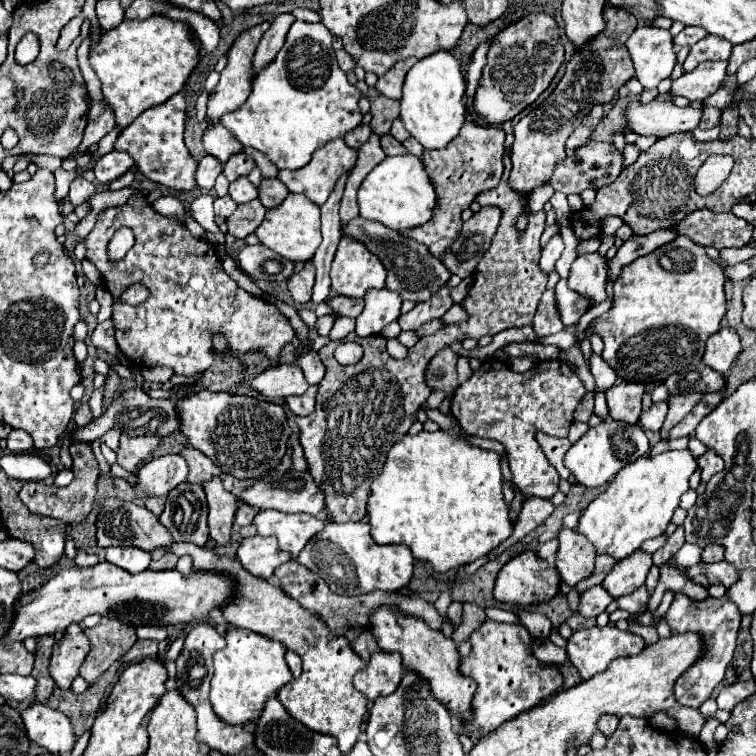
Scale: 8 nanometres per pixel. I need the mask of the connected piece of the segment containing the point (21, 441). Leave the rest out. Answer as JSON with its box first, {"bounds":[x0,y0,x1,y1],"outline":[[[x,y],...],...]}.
{"bounds":[6,430,34,454],"outline":[[[12,430],[6,442],[8,442],[8,450],[14,454],[24,454],[24,452],[34,450],[34,440],[24,430]]]}

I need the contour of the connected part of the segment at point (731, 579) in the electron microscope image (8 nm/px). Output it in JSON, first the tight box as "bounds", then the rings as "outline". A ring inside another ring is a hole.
{"bounds":[704,560,736,588],"outline":[[[726,560],[716,562],[716,564],[704,564],[704,568],[706,568],[706,578],[712,584],[722,584],[730,588],[736,582],[736,570]]]}

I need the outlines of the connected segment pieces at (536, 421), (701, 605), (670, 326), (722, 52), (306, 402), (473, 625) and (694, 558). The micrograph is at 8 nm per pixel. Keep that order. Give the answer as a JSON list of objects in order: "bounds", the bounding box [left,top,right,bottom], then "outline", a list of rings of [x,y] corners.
[{"bounds":[452,356,586,500],"outline":[[[492,356],[492,358],[486,358],[480,364],[480,368],[474,370],[472,376],[464,384],[458,386],[458,390],[452,396],[452,416],[458,420],[458,424],[464,432],[468,432],[472,436],[480,436],[480,438],[498,440],[506,448],[510,472],[512,472],[512,484],[520,490],[524,500],[532,498],[532,496],[550,500],[558,492],[560,474],[550,466],[550,462],[542,454],[542,450],[534,438],[534,432],[540,428],[542,432],[546,432],[550,436],[560,436],[560,438],[568,436],[568,428],[574,422],[572,412],[584,394],[586,394],[584,384],[576,376],[576,372],[562,360],[544,360],[544,362],[538,362],[532,370],[518,374],[518,372],[510,370],[510,366],[506,362]]]},{"bounds":[664,592,740,708],"outline":[[[678,592],[674,596],[674,602],[668,610],[668,614],[664,616],[670,624],[672,632],[700,632],[704,642],[706,642],[706,654],[702,656],[702,660],[698,660],[688,672],[684,672],[680,676],[680,680],[676,682],[676,700],[682,706],[690,706],[690,708],[700,708],[702,702],[706,702],[712,694],[712,690],[722,682],[724,678],[724,670],[728,666],[728,662],[732,660],[732,652],[736,648],[736,636],[738,636],[738,628],[740,628],[740,610],[730,604],[730,600],[724,598],[708,598],[708,600],[692,600],[690,596],[686,596],[684,592]]]},{"bounds":[592,236,726,388],"outline":[[[678,236],[656,252],[650,252],[624,268],[620,280],[614,284],[612,308],[592,320],[592,332],[604,340],[604,360],[616,370],[618,378],[652,388],[654,384],[666,380],[672,372],[700,362],[706,340],[720,330],[720,320],[726,314],[724,280],[726,276],[722,266],[718,266],[702,246],[694,244],[686,236]]]},{"bounds":[684,36,732,72],"outline":[[[706,36],[690,48],[690,54],[684,62],[684,72],[692,72],[700,62],[706,60],[728,60],[732,54],[732,44],[720,36]]]},{"bounds":[286,386,316,416],"outline":[[[310,386],[304,394],[300,396],[290,396],[286,398],[286,404],[288,408],[292,410],[292,414],[296,416],[304,416],[304,414],[310,414],[314,410],[314,398],[316,398],[316,386]]]},{"bounds":[452,604,486,642],"outline":[[[464,604],[464,620],[462,620],[462,624],[456,628],[452,640],[456,640],[456,642],[468,640],[468,636],[470,636],[484,620],[486,620],[484,608],[480,608],[478,604]]]},{"bounds":[665,543,702,567],"outline":[[[685,543],[682,548],[668,561],[665,566],[691,567],[701,560],[702,549],[691,543]]]}]

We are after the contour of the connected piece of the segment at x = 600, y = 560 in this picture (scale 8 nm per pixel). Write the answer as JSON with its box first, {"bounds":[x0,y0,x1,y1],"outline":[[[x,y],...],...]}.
{"bounds":[576,554,618,592],"outline":[[[600,554],[600,556],[596,558],[596,570],[594,570],[594,574],[592,574],[590,578],[586,578],[586,580],[582,580],[582,582],[578,582],[578,584],[576,584],[578,592],[584,592],[584,590],[586,590],[586,588],[590,588],[590,586],[602,584],[602,578],[606,576],[606,572],[608,572],[616,562],[618,562],[618,560],[616,560],[614,556]]]}

